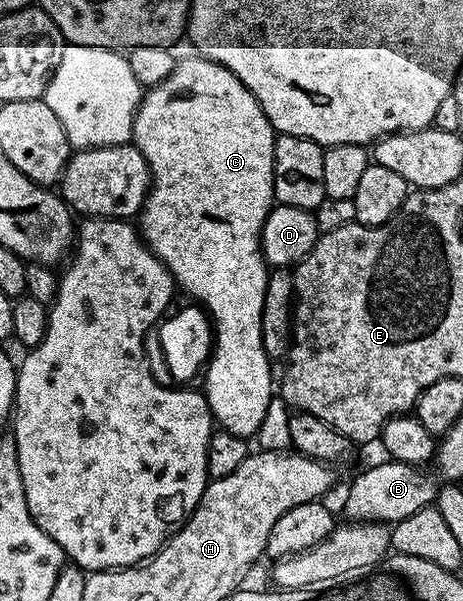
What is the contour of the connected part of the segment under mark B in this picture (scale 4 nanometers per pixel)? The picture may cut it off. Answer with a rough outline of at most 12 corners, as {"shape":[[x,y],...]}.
{"shape":[[382,459],[346,493],[354,523],[397,523],[431,508],[425,468]]}

